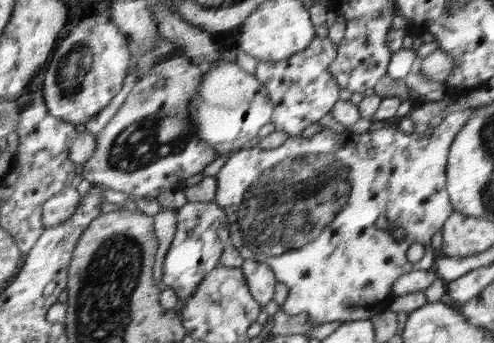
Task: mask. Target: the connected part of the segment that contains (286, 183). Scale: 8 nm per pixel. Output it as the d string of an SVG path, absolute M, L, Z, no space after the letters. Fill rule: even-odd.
M467 108L463 111L454 111L446 113L442 123L433 130L428 131L422 139L412 139L408 133L400 131L399 124L393 124L386 129L378 131L368 131L360 135L352 134L346 131L331 131L324 129L317 135L309 138L302 136L289 136L289 138L274 149L265 150L258 145L244 147L232 154L222 166L216 175L216 195L212 201L216 202L228 214L230 223L232 223L232 244L238 248L242 259L252 261L266 262L274 272L277 282L282 282L288 286L289 294L285 303L281 306L284 312L290 314L300 321L303 327L310 324L321 326L325 323L335 321L350 322L357 320L372 320L374 316L380 315L383 311L390 308L390 302L395 298L392 295L392 289L397 280L413 272L414 270L430 270L430 265L434 263L436 255L430 245L432 235L442 229L445 221L454 213L454 208L450 205L446 180L448 179L448 159L450 148L453 147L457 134L461 132L466 120L474 116L476 108ZM346 143L344 149L344 159L352 167L352 171L346 169L344 163L336 161L332 153L340 145ZM312 161L314 161L314 193L318 193L322 187L328 183L340 185L334 179L342 175L346 181L346 175L350 179L350 199L348 199L348 183L346 183L346 207L336 215L336 219L324 221L324 231L314 240L308 233L292 233L286 227L280 225L290 225L288 221L282 221L286 213L292 213L296 203L304 199L308 183L312 185ZM298 185L302 187L302 195L298 195ZM380 215L386 217L388 227L379 229L376 221ZM400 227L406 231L406 236L402 241L394 237L394 230ZM292 235L292 247L301 247L291 250L288 247ZM412 243L421 243L424 246L425 254L416 263L410 262L406 258L408 248Z

